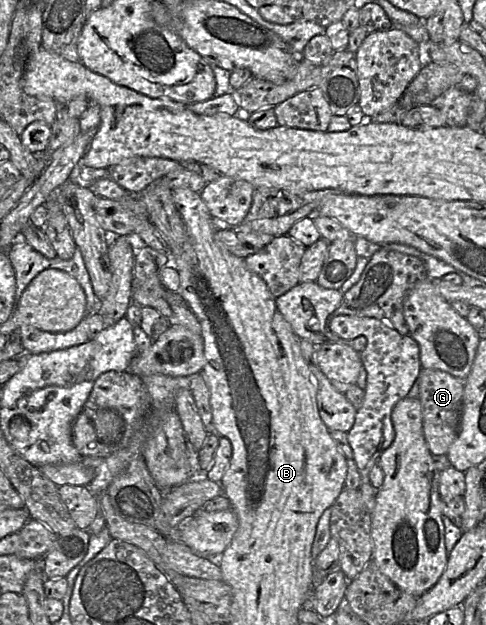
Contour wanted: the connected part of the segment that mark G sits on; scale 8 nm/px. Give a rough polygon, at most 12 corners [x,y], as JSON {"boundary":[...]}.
{"boundary":[[438,369],[418,377],[423,434],[445,455],[462,417],[465,380]]}

